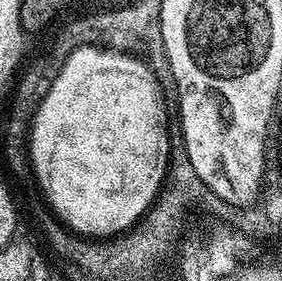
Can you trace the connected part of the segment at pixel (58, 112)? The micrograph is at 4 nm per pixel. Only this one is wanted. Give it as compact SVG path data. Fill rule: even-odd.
M81 46L70 52L68 58L60 65L57 75L51 82L49 92L47 92L35 114L29 135L30 161L34 179L36 183L39 182L44 192L42 195L55 216L69 230L89 238L114 237L134 226L145 215L145 211L152 206L167 172L169 163L168 119L160 77L155 76L154 72L145 63L137 59L136 55L98 46Z

